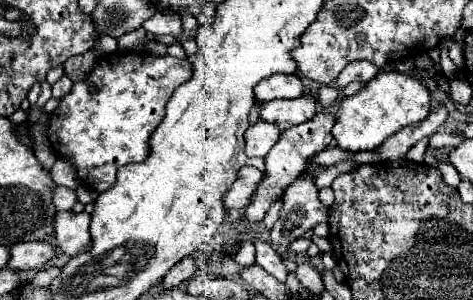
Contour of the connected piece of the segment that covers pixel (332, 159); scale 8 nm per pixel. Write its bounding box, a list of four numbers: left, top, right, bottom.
[314,146,354,164]

